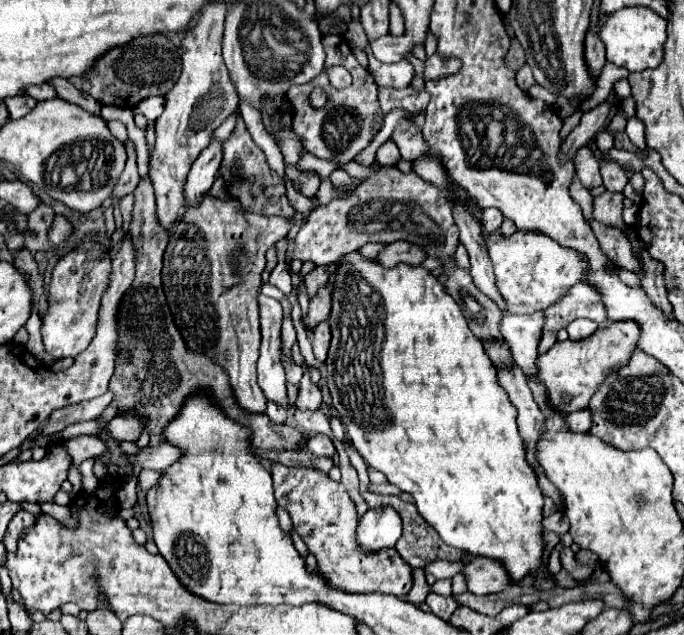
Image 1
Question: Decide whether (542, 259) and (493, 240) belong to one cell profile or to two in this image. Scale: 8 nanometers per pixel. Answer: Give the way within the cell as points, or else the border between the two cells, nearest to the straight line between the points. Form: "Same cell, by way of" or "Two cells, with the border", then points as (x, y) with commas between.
Same cell, by way of (545, 251), (532, 249), (509, 245)

